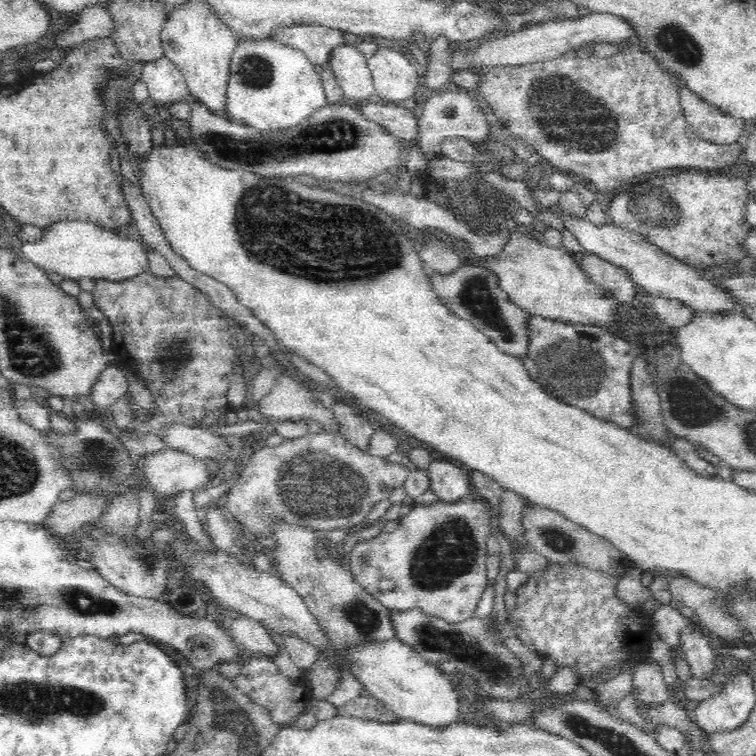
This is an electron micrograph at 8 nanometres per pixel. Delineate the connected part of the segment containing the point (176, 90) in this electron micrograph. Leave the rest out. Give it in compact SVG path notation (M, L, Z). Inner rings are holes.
M166 56L146 62L141 81L147 84L149 98L161 105L191 99L191 90L180 69Z

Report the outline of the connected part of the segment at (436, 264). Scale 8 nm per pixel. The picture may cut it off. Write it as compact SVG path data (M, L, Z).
M432 241L422 244L419 256L423 264L432 268L434 273L446 276L454 274L465 263L465 257L449 248L443 241Z

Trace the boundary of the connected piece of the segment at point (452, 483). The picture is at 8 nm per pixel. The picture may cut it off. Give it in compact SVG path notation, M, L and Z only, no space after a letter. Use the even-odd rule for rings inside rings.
M445 457L444 460L432 460L426 469L430 492L440 501L452 504L471 492L470 481L464 467L458 467Z

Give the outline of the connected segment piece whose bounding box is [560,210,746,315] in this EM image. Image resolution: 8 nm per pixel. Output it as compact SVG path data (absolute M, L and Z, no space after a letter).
M564 212L560 215L563 219L564 229L572 232L578 243L582 245L588 253L594 254L606 262L615 264L616 267L624 268L626 273L631 277L632 283L644 289L645 293L653 297L664 297L667 299L676 299L682 301L684 305L694 309L698 312L710 312L711 314L722 314L722 312L738 312L745 315L746 309L742 302L737 302L735 296L730 291L726 291L726 287L722 284L716 284L714 280L706 280L702 276L699 269L686 264L684 261L673 258L661 251L654 244L649 244L642 235L636 231L625 229L614 224L606 224L599 227L589 222L588 217L583 219L576 219L574 217L564 217Z

